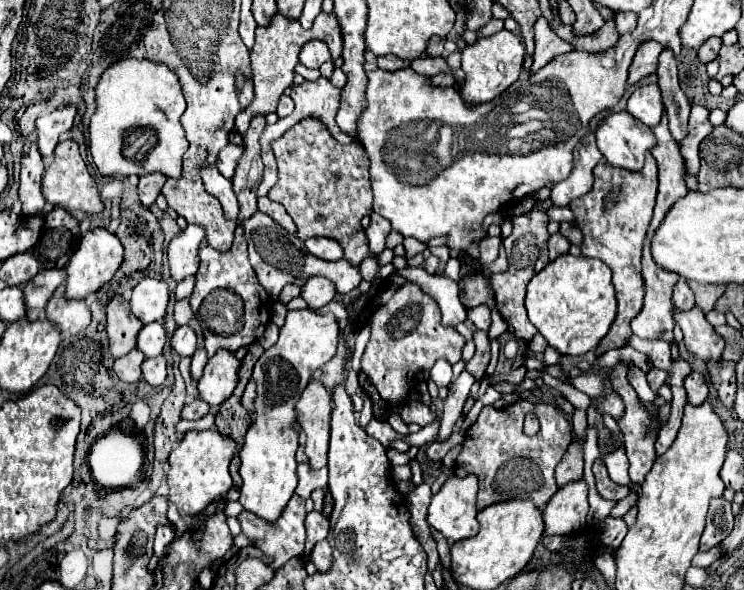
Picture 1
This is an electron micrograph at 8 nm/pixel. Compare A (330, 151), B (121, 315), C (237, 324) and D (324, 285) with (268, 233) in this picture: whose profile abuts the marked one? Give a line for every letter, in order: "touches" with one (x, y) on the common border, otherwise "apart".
A: touches (350, 262)
B: apart
C: touches (248, 256)
D: touches (324, 277)

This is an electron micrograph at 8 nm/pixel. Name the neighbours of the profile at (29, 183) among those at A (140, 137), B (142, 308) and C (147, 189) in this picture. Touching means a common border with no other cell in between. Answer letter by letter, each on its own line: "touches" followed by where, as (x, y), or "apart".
A: apart
B: apart
C: apart

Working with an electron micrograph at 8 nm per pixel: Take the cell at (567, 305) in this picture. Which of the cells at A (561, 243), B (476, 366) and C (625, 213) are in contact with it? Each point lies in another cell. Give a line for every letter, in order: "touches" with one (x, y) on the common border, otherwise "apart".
A: touches (558, 255)
B: apart
C: touches (614, 291)

